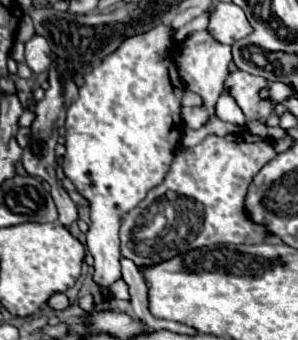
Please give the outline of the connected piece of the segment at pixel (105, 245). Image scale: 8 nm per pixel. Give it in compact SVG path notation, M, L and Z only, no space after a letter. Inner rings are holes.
M156 26L156 30L150 30L148 34L144 34L144 38L134 36L128 38L128 42L124 42L124 46L120 46L120 50L116 50L116 54L110 54L108 58L104 58L104 62L94 68L86 78L84 78L84 86L80 88L78 100L68 108L68 118L66 118L66 154L64 154L64 162L62 162L62 170L64 174L76 184L76 190L90 202L90 230L86 234L86 244L90 254L94 256L94 284L100 288L100 292L110 294L110 286L122 278L120 274L120 238L118 238L118 230L120 230L120 216L128 210L132 210L134 206L138 206L138 202L144 198L144 194L152 188L158 186L164 180L164 174L168 172L170 162L174 160L172 152L180 142L182 136L182 118L180 118L180 98L184 92L184 86L180 82L180 76L176 74L176 64L172 60L166 60L164 56L164 46L168 46L168 38L172 38L172 34L168 34L168 30L160 30L160 26Z

